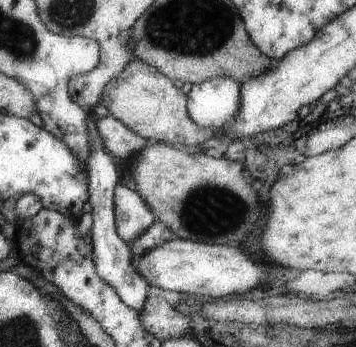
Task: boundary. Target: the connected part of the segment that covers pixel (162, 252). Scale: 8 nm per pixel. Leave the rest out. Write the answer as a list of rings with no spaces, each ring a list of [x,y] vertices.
[[[176,237],[152,248],[150,252],[140,254],[138,263],[133,264],[133,268],[149,286],[177,291],[183,296],[206,295],[216,300],[224,298],[224,295],[250,291],[266,275],[266,267],[258,261],[252,261],[240,247],[212,245]]]

